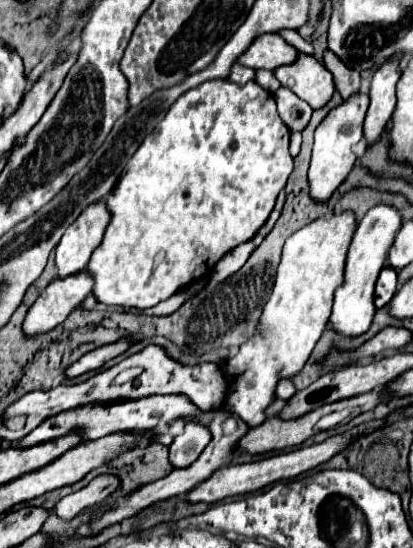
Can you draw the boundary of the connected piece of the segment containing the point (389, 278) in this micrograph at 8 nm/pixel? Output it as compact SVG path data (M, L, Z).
M385 267L375 285L375 307L377 309L385 307L393 299L395 291L397 291L395 283L397 283L397 273L391 267Z

